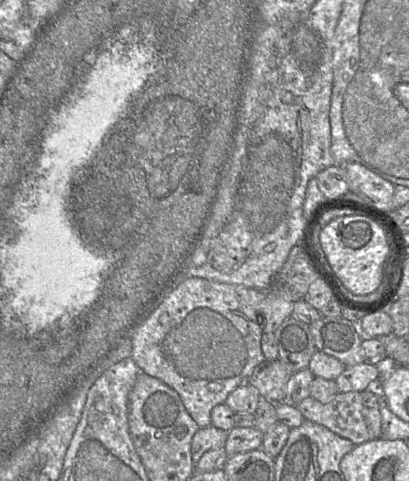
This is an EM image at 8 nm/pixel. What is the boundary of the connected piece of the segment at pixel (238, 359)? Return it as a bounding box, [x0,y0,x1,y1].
[131,277,266,428]

